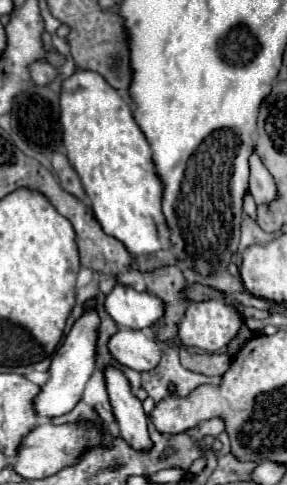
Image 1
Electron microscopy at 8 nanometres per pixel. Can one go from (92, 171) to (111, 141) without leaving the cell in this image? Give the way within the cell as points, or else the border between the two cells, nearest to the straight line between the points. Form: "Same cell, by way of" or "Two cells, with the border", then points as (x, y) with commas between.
Same cell, by way of (103, 152)

